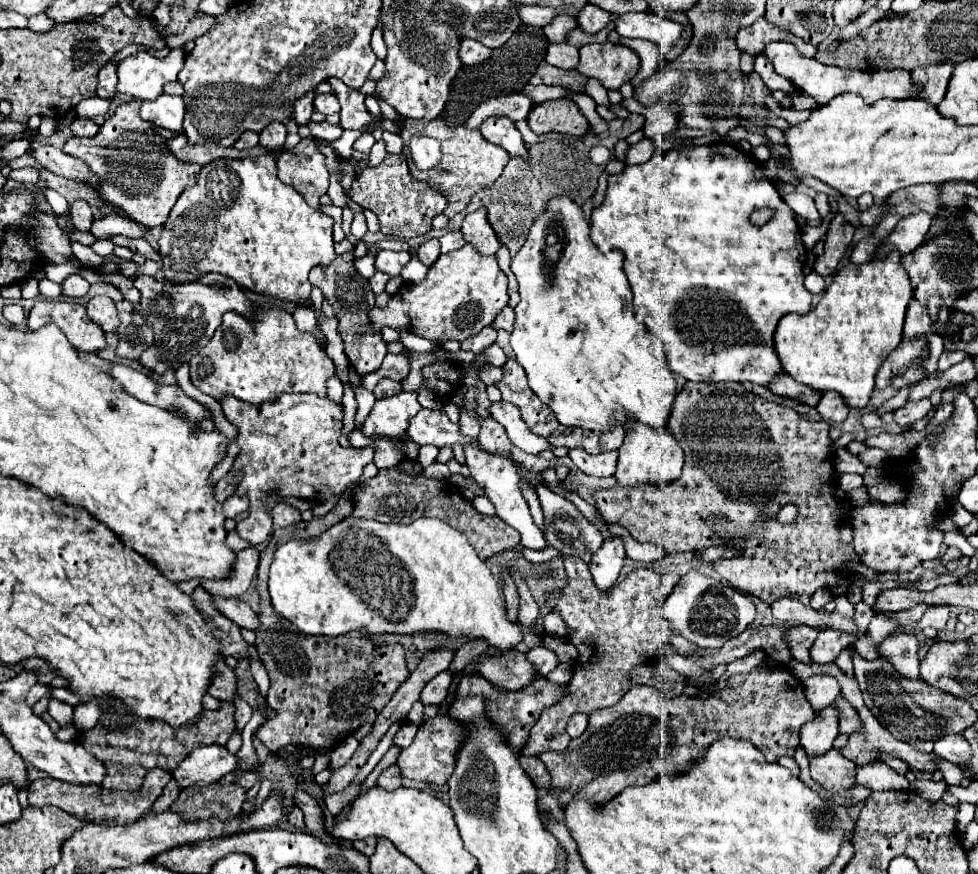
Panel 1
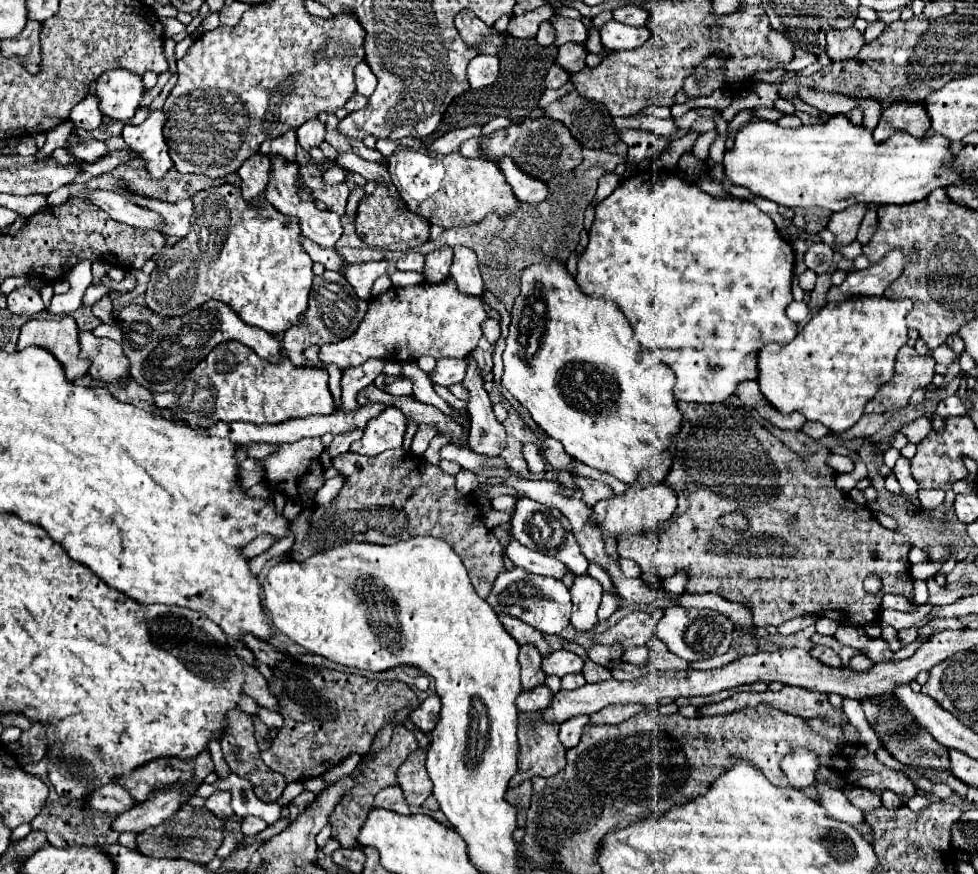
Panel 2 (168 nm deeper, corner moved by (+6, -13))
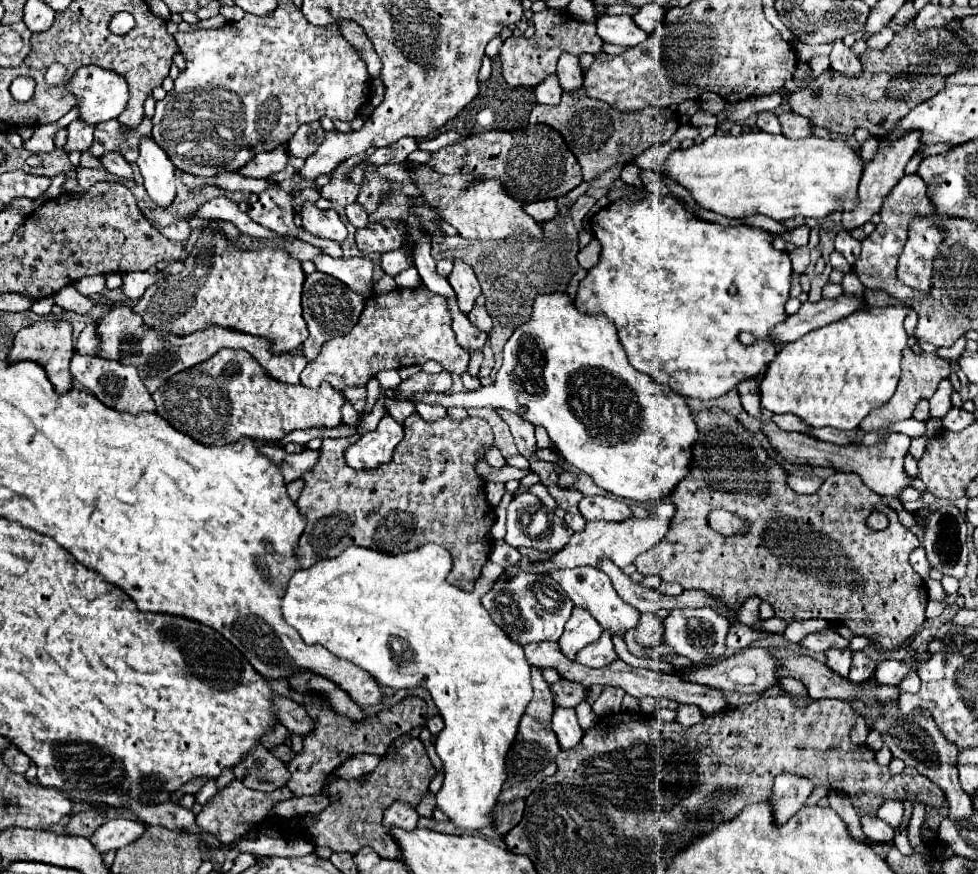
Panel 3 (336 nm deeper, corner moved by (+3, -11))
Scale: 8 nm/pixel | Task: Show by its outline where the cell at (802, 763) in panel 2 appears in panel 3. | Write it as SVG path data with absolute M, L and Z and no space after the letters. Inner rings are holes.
M779 775L769 797L775 815L775 825L787 823L803 807L811 791L813 785L809 779L795 775Z

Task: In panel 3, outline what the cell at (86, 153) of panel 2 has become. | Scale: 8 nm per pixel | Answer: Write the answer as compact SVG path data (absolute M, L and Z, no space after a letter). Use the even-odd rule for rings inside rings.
M107 153L105 157L101 157L101 167L107 169L109 173L121 177L121 179L133 181L133 169L131 169L131 165L123 159L123 155L119 155L119 153Z

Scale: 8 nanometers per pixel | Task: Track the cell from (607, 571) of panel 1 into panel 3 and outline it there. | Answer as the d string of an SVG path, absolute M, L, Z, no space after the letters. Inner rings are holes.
M575 607L571 619L565 625L563 635L559 637L559 651L567 657L567 659L575 659L577 651L583 649L585 645L597 641L601 637L603 629L599 627L599 623L595 623L595 619L591 617L591 613L587 609Z

